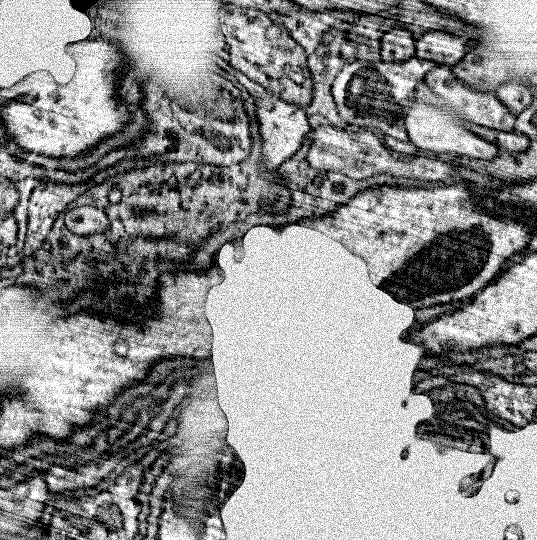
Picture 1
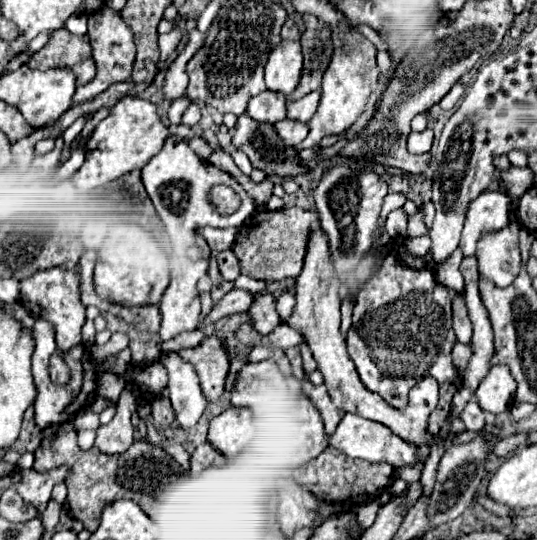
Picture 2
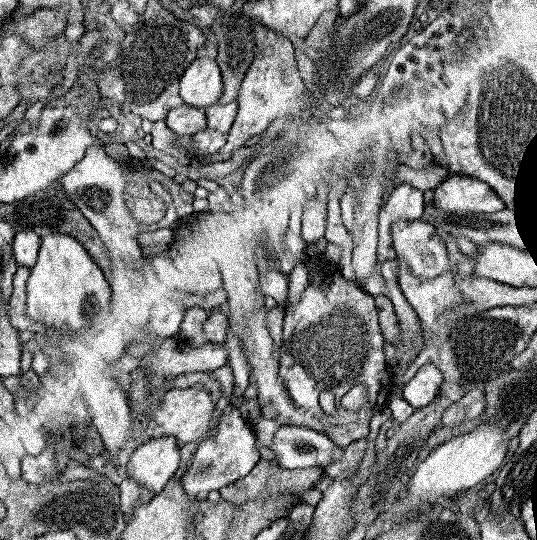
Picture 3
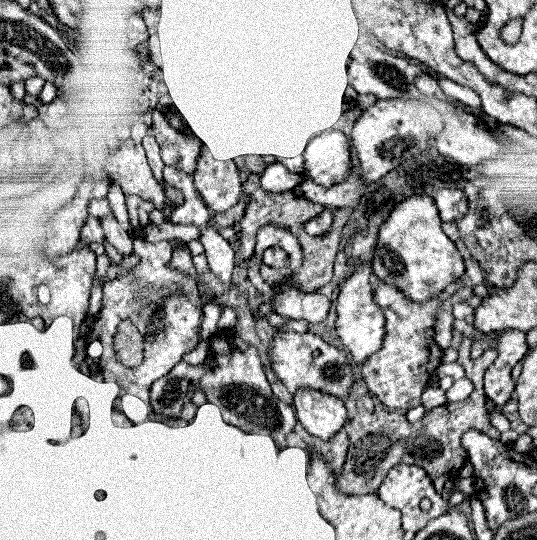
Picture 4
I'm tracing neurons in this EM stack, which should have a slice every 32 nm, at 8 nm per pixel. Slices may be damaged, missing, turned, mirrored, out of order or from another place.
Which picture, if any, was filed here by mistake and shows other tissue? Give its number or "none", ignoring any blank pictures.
1

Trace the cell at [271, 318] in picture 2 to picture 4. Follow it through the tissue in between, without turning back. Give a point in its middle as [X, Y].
[274, 257]

